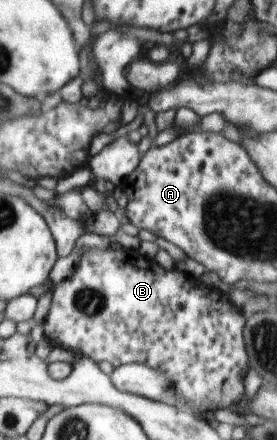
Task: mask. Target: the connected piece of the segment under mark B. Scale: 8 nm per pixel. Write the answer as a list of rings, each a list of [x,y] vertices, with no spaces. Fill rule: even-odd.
[[[106,247],[83,251],[77,271],[55,285],[44,329],[53,346],[83,355],[93,362],[109,362],[113,369],[137,362],[161,370],[167,376],[177,406],[203,418],[207,412],[226,408],[241,400],[241,380],[245,368],[250,365],[247,364],[249,353],[245,352],[246,346],[243,346],[241,338],[241,330],[245,330],[245,317],[236,305],[229,304],[229,300],[215,290],[207,290],[205,310],[205,286],[197,279],[185,276],[183,290],[181,272],[161,270],[155,262],[149,262],[135,250]]]

